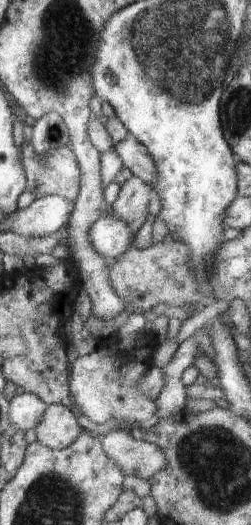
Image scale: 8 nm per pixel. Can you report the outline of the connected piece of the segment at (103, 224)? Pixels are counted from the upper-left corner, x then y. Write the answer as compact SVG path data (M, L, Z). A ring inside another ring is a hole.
M108 211L90 227L88 237L94 249L102 253L102 257L111 260L120 257L134 246L135 234L122 219Z

